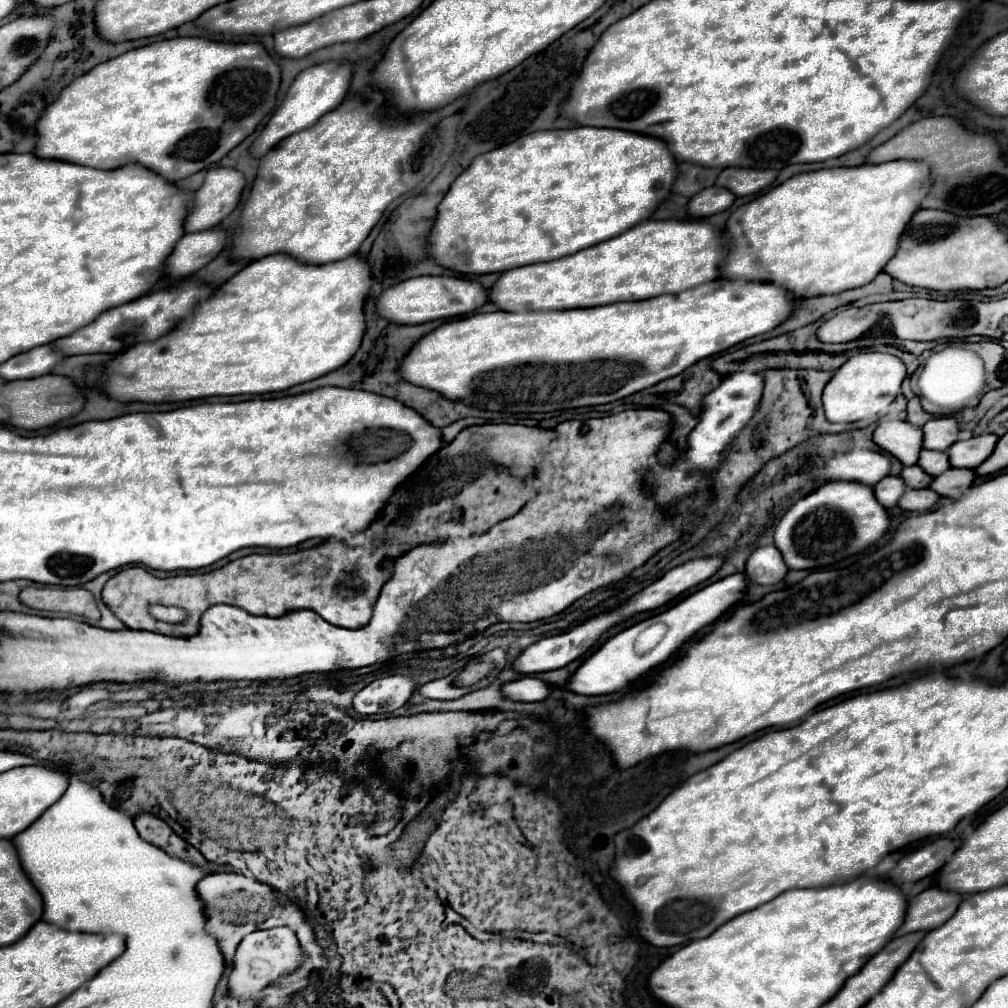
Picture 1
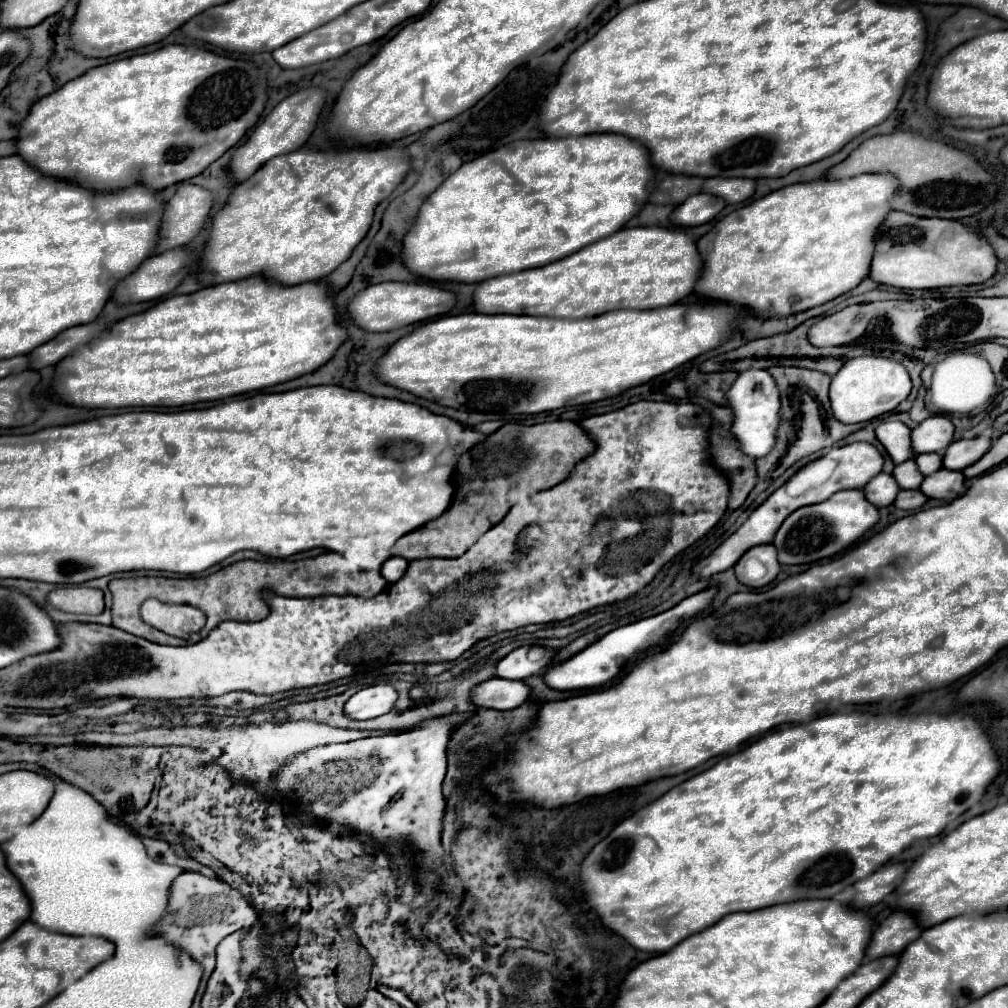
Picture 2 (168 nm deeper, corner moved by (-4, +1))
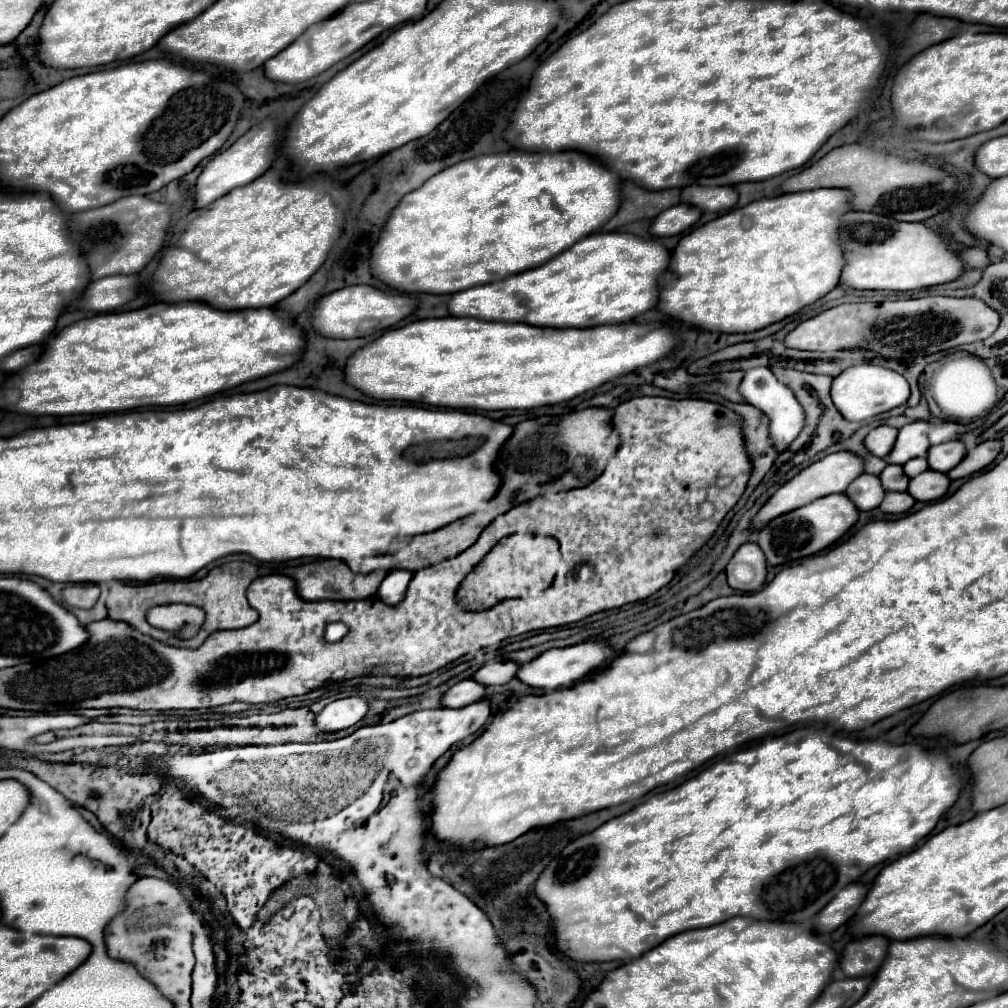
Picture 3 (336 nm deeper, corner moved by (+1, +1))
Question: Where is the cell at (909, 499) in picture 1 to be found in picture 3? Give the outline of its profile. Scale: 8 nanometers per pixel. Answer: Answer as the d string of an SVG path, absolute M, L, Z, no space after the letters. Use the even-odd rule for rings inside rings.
M888 493L880 505L880 509L884 513L892 513L892 515L900 515L912 509L914 505L914 497L910 493Z

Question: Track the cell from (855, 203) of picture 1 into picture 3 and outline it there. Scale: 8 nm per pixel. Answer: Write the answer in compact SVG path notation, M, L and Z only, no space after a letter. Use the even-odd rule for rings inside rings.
M812 189L812 191L798 191L798 193L784 193L778 197L766 197L760 201L754 201L746 207L734 209L726 215L720 215L718 219L694 229L690 235L682 237L678 247L674 249L674 263L670 263L669 271L670 280L663 283L660 287L660 295L658 298L658 309L664 311L670 317L676 317L678 321L684 321L692 327L700 327L706 331L722 331L722 333L748 333L748 331L756 331L762 327L768 327L776 321L782 321L788 315L794 315L796 311L800 311L806 305L812 305L814 301L818 301L820 297L824 297L826 293L830 293L838 283L840 283L840 275L842 275L842 267L844 267L844 253L842 253L842 245L840 245L840 223L842 223L842 213L852 211L854 207L850 205L854 199L854 193L850 193L848 189Z

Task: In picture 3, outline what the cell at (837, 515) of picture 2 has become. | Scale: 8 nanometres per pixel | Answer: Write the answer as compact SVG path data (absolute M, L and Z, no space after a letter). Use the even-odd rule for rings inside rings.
M830 495L824 499L816 499L810 505L804 505L800 509L794 509L790 513L784 513L770 521L758 535L758 545L762 547L768 565L784 565L788 561L796 561L802 557L816 555L824 551L826 547L834 545L856 521L858 521L858 507L850 503L850 499L840 495Z

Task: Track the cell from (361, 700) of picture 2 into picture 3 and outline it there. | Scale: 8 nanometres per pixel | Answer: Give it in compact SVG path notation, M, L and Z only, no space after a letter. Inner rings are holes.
M346 697L332 701L318 715L318 727L324 731L340 731L356 725L368 713L368 701L364 697Z

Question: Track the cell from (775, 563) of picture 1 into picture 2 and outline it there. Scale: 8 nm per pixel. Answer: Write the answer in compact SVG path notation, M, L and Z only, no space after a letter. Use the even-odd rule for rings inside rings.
M755 545L735 563L733 569L739 583L751 589L761 589L775 581L781 565L773 545Z

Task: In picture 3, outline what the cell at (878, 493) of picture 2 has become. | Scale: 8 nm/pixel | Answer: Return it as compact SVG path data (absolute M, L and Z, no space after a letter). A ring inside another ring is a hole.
M864 473L858 479L854 479L854 483L850 483L850 487L846 489L846 495L856 503L860 511L870 511L882 503L886 491L876 475Z

